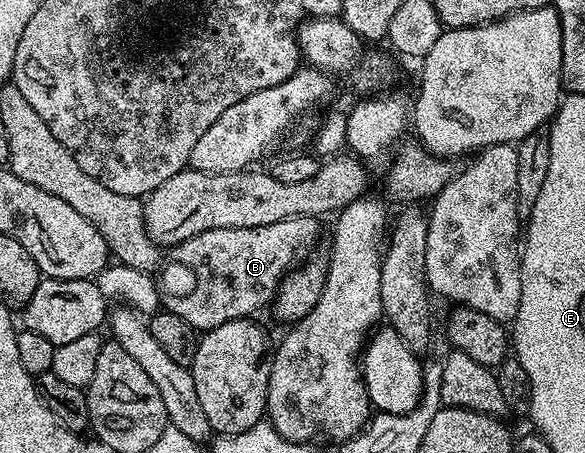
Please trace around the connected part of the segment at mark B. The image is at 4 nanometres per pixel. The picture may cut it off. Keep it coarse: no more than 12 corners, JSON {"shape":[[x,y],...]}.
{"shape":[[315,217],[208,229],[169,252],[161,306],[198,333],[257,316]]}

